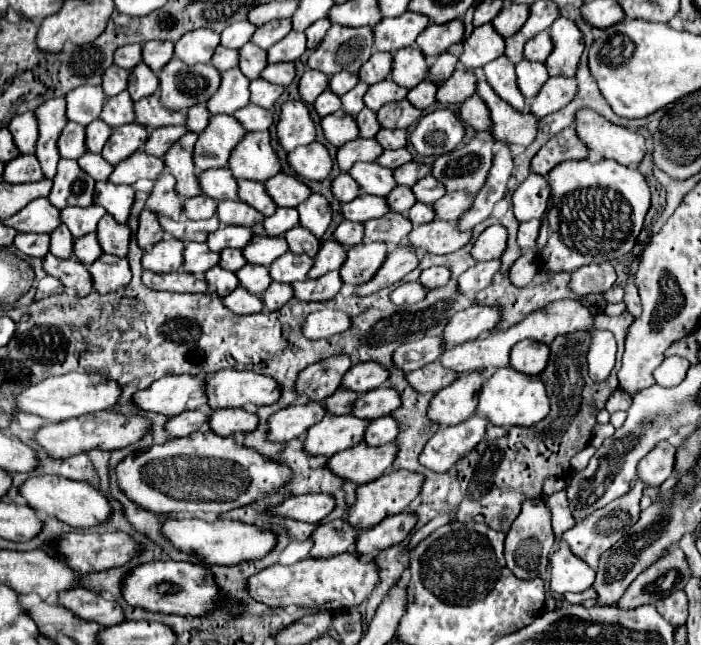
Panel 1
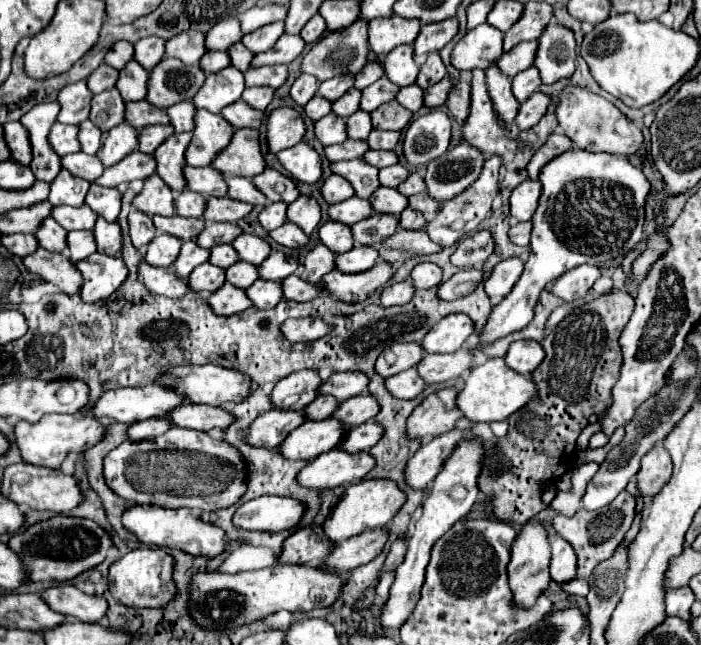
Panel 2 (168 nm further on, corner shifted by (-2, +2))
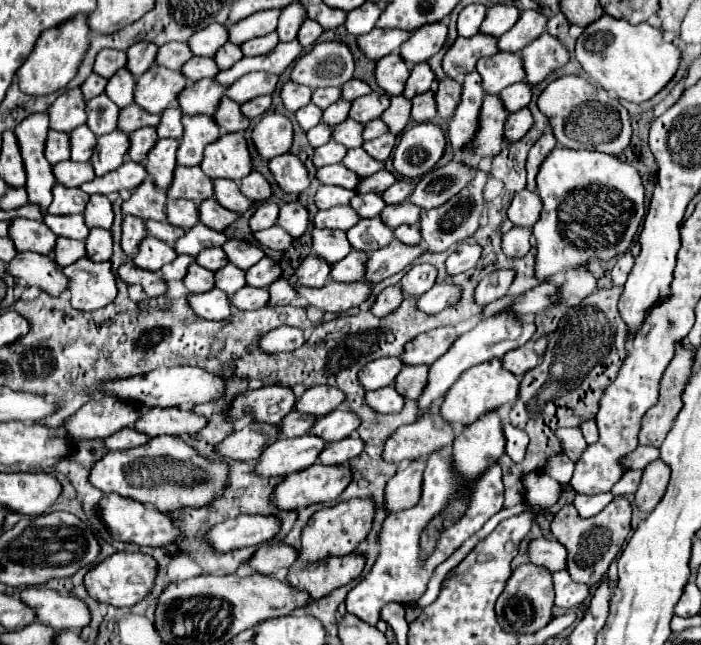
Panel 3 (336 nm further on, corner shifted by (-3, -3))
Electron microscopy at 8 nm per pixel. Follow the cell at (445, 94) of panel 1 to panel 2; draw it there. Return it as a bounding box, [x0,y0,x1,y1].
[425,76,453,106]

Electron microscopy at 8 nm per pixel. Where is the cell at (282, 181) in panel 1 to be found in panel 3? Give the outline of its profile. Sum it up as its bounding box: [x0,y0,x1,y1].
[240,171,272,201]

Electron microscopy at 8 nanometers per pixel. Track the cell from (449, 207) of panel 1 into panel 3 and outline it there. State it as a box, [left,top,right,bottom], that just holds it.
[382,201,420,229]

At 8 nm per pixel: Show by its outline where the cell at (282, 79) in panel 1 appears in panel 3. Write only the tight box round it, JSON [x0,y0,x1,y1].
[226,73,278,105]

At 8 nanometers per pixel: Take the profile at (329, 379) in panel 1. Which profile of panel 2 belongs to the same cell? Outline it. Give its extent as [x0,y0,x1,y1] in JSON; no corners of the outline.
[271,370,321,410]

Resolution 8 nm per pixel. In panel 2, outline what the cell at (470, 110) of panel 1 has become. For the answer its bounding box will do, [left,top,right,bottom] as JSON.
[447,82,469,124]

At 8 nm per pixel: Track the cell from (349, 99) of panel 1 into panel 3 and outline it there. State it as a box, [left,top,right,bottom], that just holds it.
[322,99,350,127]

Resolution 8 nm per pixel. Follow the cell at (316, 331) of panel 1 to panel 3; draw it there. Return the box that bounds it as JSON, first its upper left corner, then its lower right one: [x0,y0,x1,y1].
[258,327,306,353]

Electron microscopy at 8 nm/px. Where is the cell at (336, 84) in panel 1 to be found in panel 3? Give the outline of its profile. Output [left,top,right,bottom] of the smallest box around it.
[312,87,340,111]

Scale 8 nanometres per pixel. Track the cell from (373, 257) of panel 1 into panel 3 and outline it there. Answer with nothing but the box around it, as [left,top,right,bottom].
[330,251,366,281]

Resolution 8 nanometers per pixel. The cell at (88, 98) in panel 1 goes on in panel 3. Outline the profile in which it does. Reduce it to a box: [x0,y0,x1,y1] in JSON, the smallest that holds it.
[48,87,86,133]

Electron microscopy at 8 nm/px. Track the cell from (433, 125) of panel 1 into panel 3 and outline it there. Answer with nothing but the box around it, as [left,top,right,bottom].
[394,123,446,179]

